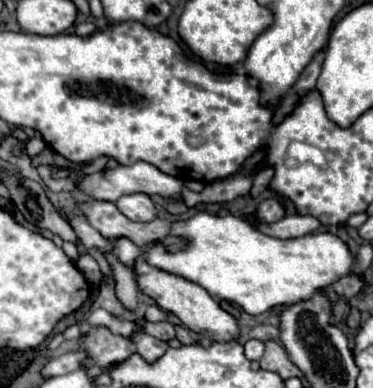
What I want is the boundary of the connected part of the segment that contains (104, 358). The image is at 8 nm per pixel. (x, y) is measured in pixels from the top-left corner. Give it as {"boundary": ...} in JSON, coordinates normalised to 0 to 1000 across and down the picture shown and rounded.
{"boundary":[[[260,840],[255,851],[244,851],[244,861],[223,871],[217,897],[239,907],[239,928],[228,933],[233,943],[292,943],[346,923],[362,907],[362,892],[346,871],[308,866],[282,840]]]}

